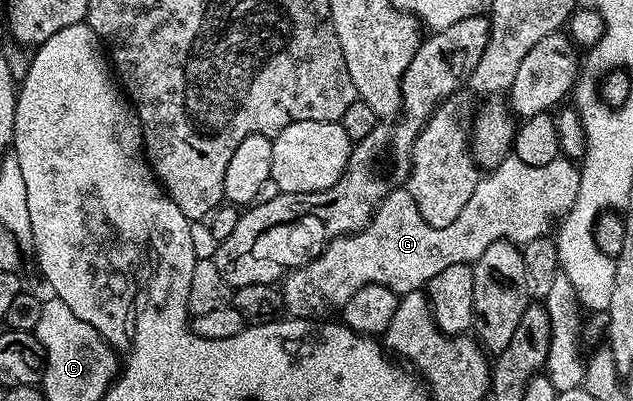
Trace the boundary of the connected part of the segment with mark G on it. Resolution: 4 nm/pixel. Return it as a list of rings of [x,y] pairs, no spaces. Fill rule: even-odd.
[[[508,155],[502,164],[478,179],[475,194],[463,206],[463,214],[451,222],[451,226],[436,228],[431,226],[419,214],[419,206],[415,206],[415,198],[411,198],[408,187],[396,188],[385,196],[385,201],[373,213],[366,228],[357,232],[338,236],[332,240],[328,248],[323,249],[320,256],[307,262],[301,268],[286,272],[280,281],[281,297],[285,303],[285,312],[293,318],[325,318],[328,312],[340,313],[351,294],[355,290],[363,290],[368,284],[382,284],[393,292],[404,294],[424,289],[439,270],[447,270],[447,266],[456,264],[472,265],[491,246],[500,240],[512,240],[518,246],[524,246],[540,236],[549,236],[555,225],[573,209],[575,198],[579,194],[581,181],[580,167],[572,159],[559,158],[555,162],[547,162],[547,166],[527,166],[515,155]]]

